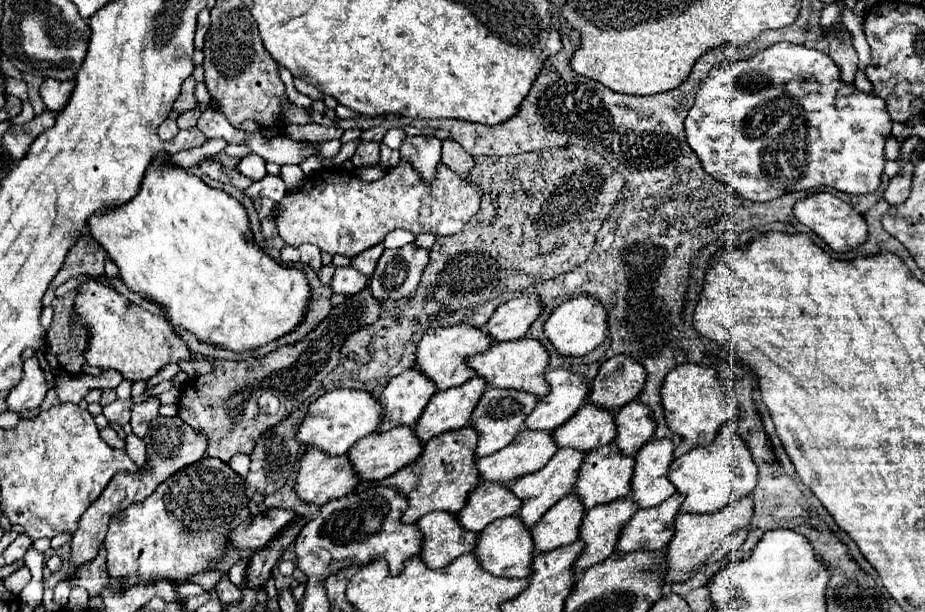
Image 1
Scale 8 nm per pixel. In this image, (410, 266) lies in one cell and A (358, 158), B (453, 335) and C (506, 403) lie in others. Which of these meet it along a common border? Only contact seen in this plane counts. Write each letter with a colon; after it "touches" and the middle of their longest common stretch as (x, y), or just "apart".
A: apart
B: apart
C: apart

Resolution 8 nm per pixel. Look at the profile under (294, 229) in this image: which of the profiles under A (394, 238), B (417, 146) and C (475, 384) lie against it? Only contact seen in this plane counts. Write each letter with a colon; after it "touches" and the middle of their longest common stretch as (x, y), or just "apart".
A: touches (399, 229)
B: touches (418, 172)
C: apart

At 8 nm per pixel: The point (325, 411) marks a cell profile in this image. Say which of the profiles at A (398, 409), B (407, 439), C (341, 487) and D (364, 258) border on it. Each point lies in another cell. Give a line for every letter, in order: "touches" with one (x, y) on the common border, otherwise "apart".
A: touches (382, 413)
B: touches (358, 440)
C: touches (328, 454)
D: apart

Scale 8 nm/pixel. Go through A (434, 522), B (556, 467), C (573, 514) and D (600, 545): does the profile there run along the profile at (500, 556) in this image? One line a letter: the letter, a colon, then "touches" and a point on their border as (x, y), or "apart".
A: touches (475, 542)
B: touches (522, 522)
C: touches (532, 541)
D: apart

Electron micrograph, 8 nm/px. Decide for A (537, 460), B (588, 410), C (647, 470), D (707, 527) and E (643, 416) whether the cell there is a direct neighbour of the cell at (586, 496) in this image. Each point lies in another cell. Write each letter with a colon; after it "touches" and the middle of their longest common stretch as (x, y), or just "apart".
A: apart
B: touches (599, 447)
C: touches (631, 476)
D: apart
E: touches (620, 452)

